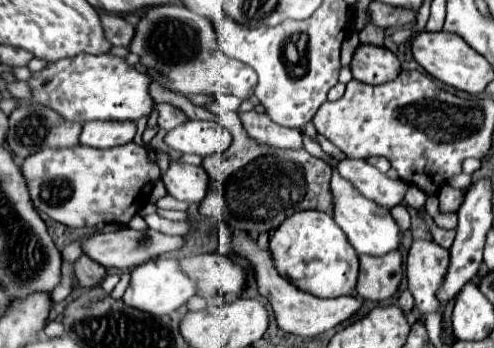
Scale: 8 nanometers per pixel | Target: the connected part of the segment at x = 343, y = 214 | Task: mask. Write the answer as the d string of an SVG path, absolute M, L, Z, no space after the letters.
M303 133L303 143L304 149L308 153L321 158L331 167L330 187L332 187L332 195L334 195L334 221L346 233L346 237L348 237L350 245L356 249L356 253L358 255L382 257L390 251L398 251L400 241L402 241L402 231L400 231L396 219L390 215L390 211L386 207L380 207L378 203L366 199L364 195L360 195L346 179L342 179L337 170L337 160L327 155L316 140L310 139Z

